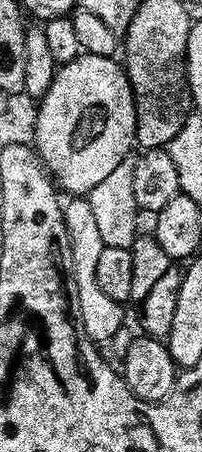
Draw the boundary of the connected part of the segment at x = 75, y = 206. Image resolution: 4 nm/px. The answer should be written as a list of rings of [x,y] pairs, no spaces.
[[[75,195],[68,201],[71,202],[63,205],[63,222],[67,228],[67,238],[71,241],[70,275],[75,290],[75,308],[79,322],[90,341],[96,343],[111,341],[118,335],[119,328],[123,325],[124,306],[109,299],[109,295],[103,294],[101,287],[97,287],[97,259],[101,256],[104,246],[88,198]]]

